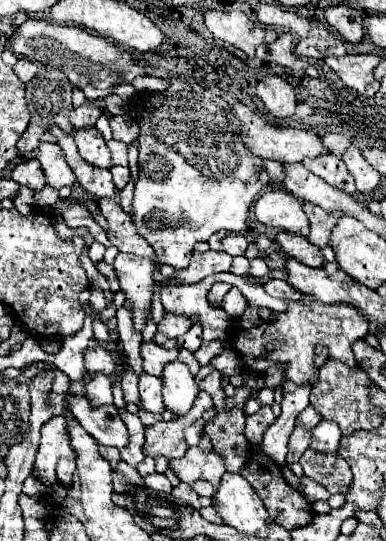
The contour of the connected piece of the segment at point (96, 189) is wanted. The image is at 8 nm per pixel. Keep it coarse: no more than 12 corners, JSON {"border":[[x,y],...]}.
{"border":[[58,126],[56,136],[68,166],[88,194],[118,204],[110,170],[80,158],[74,136]]}

